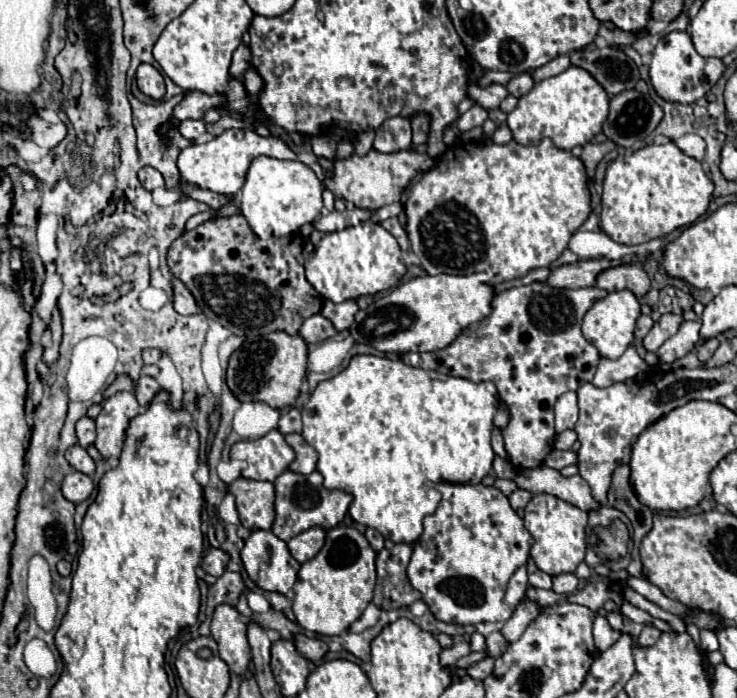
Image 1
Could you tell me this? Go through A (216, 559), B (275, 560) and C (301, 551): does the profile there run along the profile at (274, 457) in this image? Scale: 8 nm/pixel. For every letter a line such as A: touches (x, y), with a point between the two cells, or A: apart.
A: apart
B: apart
C: apart

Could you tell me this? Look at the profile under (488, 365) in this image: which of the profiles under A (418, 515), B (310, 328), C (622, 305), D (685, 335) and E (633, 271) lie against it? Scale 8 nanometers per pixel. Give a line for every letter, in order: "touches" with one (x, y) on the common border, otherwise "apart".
A: touches (459, 376)
B: apart
C: touches (582, 331)
D: apart
E: touches (601, 288)

